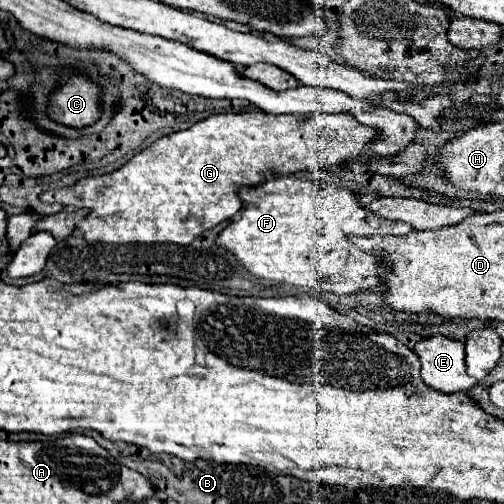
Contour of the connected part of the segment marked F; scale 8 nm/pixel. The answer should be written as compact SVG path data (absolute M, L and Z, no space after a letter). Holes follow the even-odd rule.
M274 177L262 185L238 187L238 197L242 199L242 211L218 233L216 243L230 251L252 275L296 287L330 291L336 295L368 291L380 283L378 275L386 273L386 267L380 265L374 255L356 249L348 241L348 235L410 233L410 227L404 223L380 223L376 215L358 205L352 191L336 185ZM322 187L326 187L330 195L324 195L326 191Z

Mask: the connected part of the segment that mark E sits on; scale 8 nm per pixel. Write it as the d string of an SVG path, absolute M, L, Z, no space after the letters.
M432 335L418 341L414 351L422 363L422 379L432 389L442 393L458 393L476 385L476 381L466 373L462 341Z

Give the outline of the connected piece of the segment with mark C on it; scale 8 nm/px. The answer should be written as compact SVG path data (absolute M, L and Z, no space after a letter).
M76 77L50 95L48 115L58 123L80 129L98 119L98 101L100 87L88 79Z

